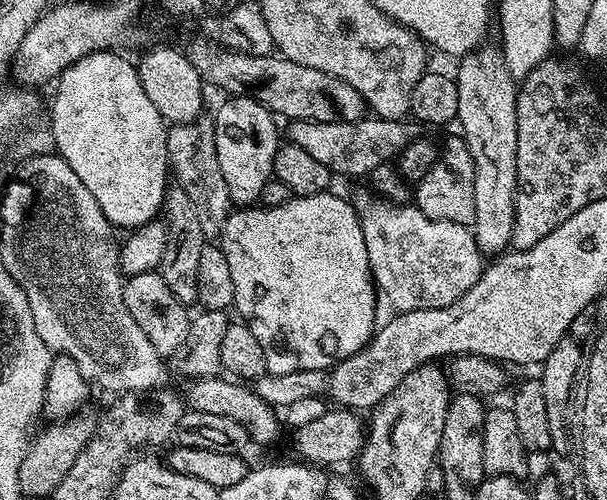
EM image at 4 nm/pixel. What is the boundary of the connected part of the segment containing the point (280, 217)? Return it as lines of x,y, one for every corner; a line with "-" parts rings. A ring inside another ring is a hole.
333,193
322,195
301,195
294,197
286,205
277,207
261,207
249,205
233,210
232,215
226,221
222,229
218,246
222,253
226,253
226,262
230,265
230,274
234,280
234,311
237,311
239,318
258,337
262,345
262,353
266,353
267,374
277,375
278,373
294,373
298,369
318,369
324,371
341,363
343,359
349,359
354,353
361,351
364,346
372,340
377,330
376,323
376,299
378,300
378,288
372,282
372,270
366,257
366,241
362,233
360,219
356,215
355,206
344,199
339,199

